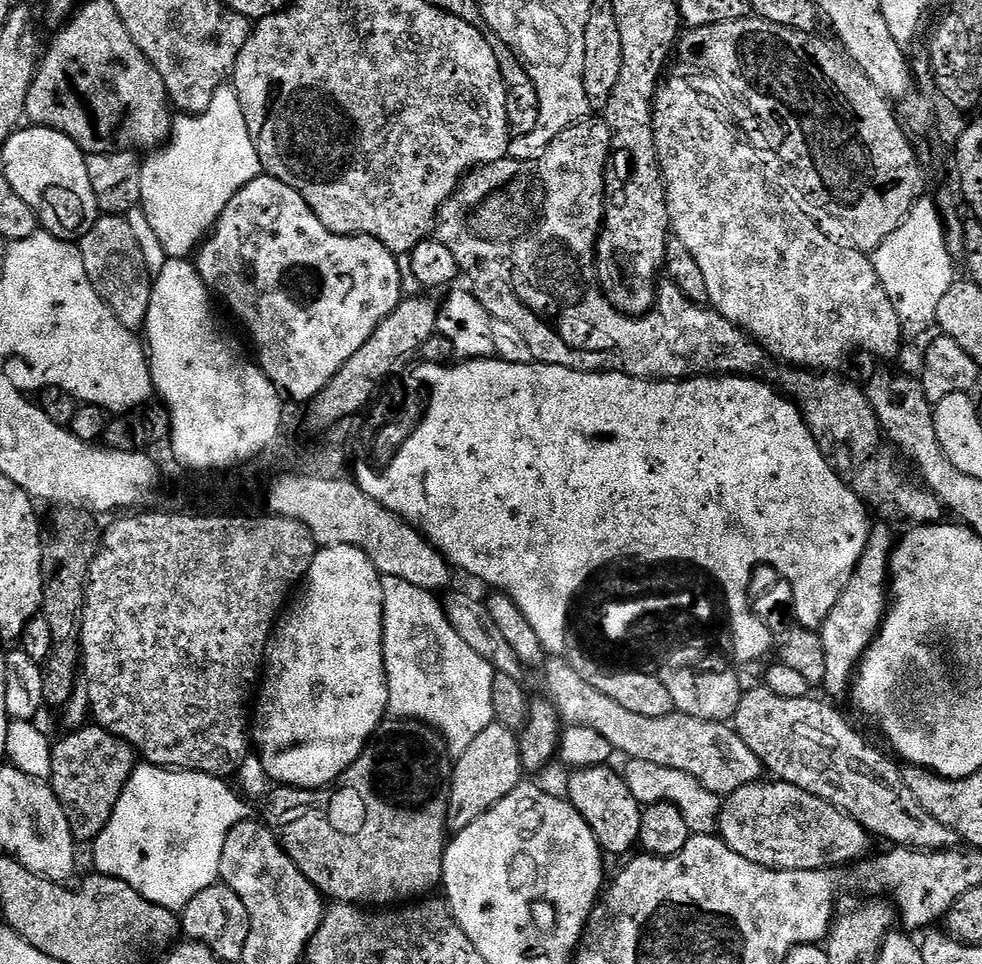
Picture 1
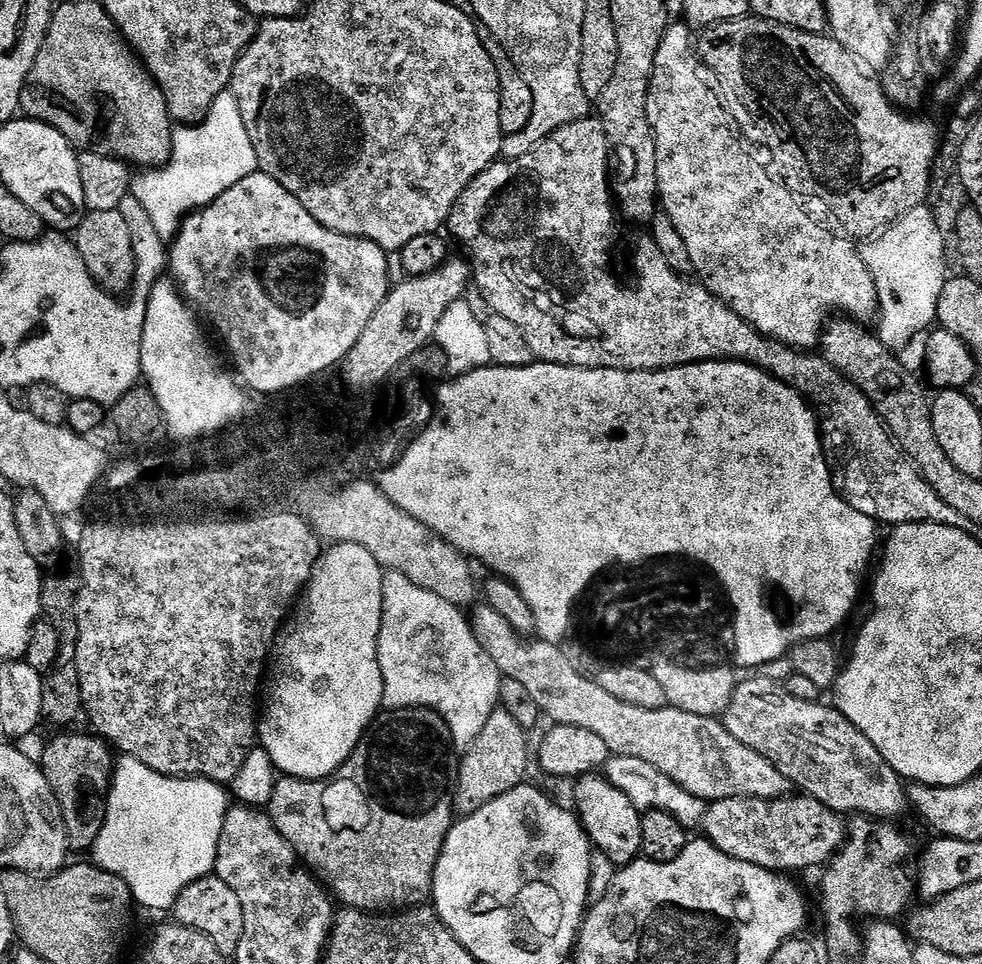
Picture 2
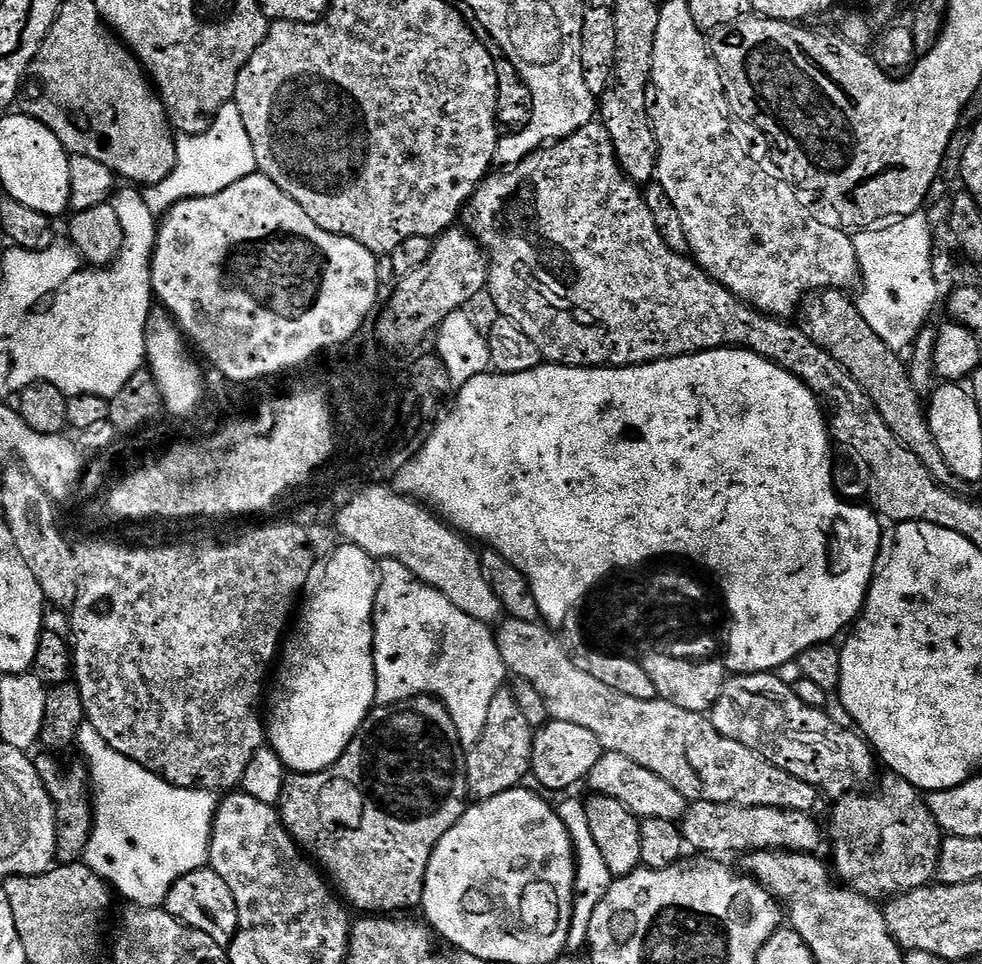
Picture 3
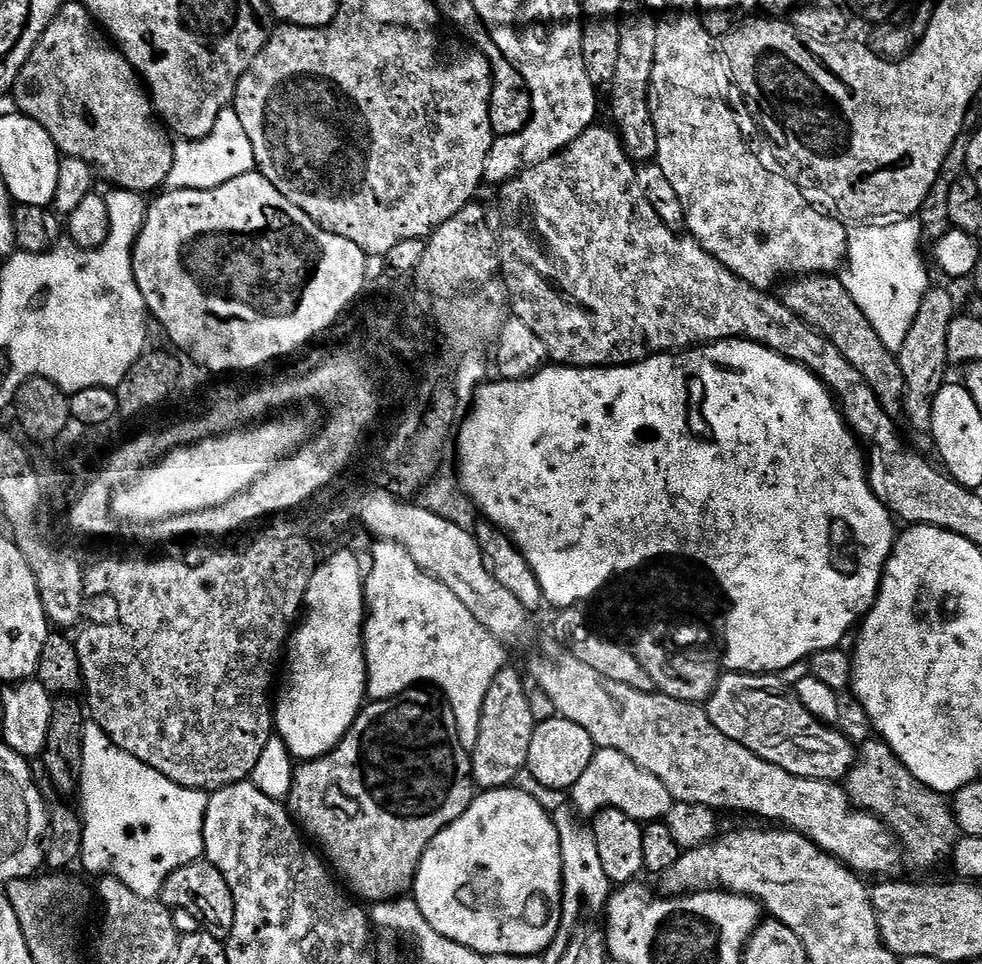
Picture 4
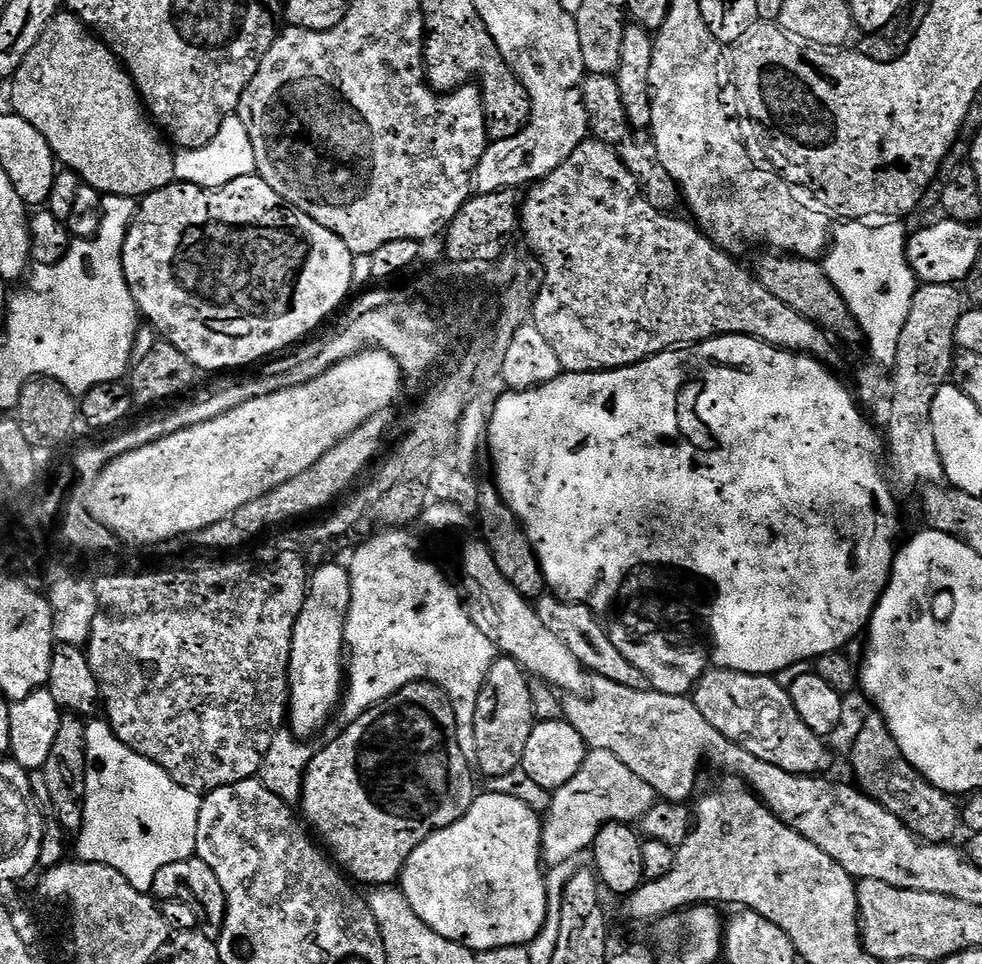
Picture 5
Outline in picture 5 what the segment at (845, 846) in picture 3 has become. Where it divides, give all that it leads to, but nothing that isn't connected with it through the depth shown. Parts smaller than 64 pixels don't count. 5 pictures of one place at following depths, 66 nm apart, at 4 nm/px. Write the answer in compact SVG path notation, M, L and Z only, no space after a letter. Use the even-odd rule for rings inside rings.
M872 710L864 720L856 741L852 744L852 772L860 791L877 800L894 814L921 840L930 844L955 841L956 831L962 828L962 812L951 795L936 788L910 764L898 746L890 726L879 712Z

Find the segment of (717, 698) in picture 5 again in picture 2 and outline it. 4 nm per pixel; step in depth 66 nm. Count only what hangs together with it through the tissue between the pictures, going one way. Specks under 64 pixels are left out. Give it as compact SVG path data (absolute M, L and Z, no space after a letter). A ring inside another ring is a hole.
M756 674L753 680L741 679L734 690L734 698L730 698L730 706L724 711L722 723L742 746L750 746L762 758L766 758L801 793L813 796L830 810L841 814L859 814L870 816L877 820L895 821L904 811L909 811L908 793L905 781L891 768L874 750L874 742L866 738L850 723L850 721L837 712L835 707L824 705L824 702L794 698L783 683L775 684L772 680Z

